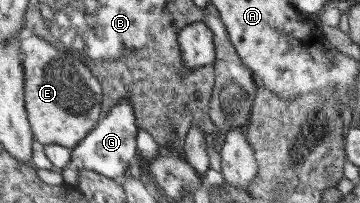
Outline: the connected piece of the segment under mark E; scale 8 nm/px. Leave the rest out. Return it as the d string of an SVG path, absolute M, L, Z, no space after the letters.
M36 34L24 37L21 57L25 69L26 109L35 139L43 146L77 147L103 117L101 83L93 77L83 57Z

